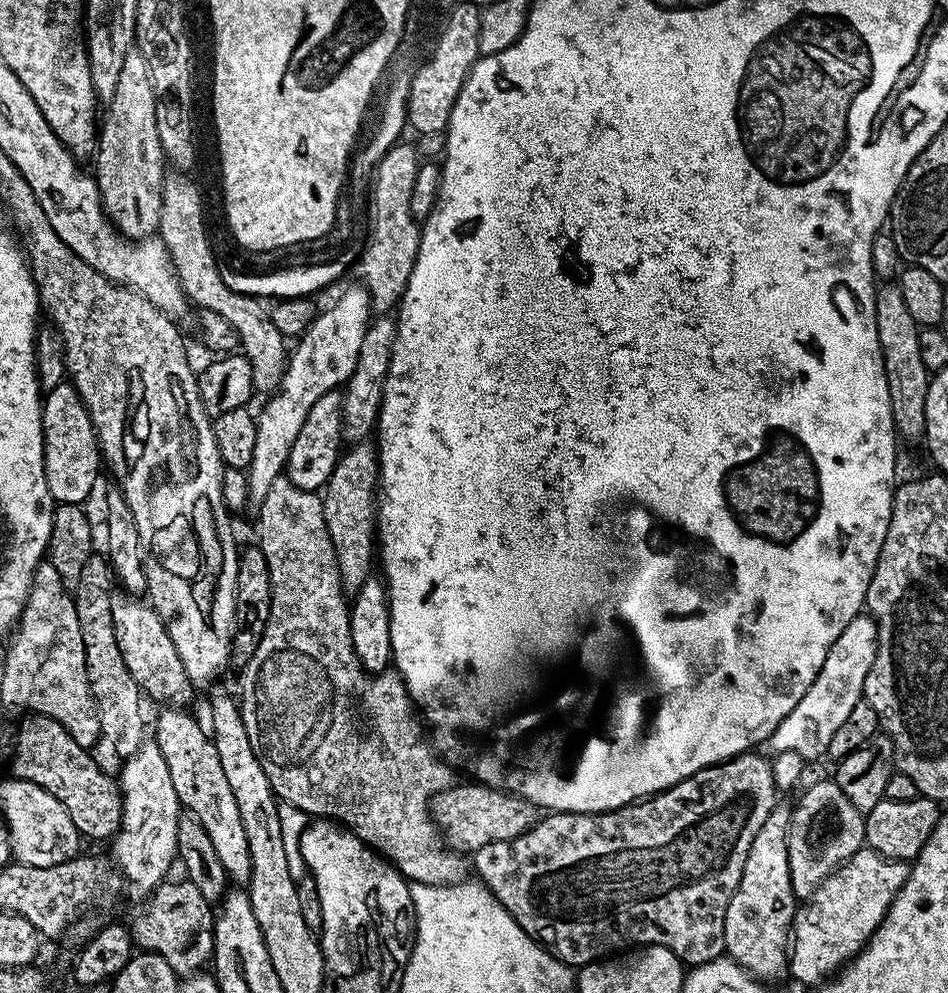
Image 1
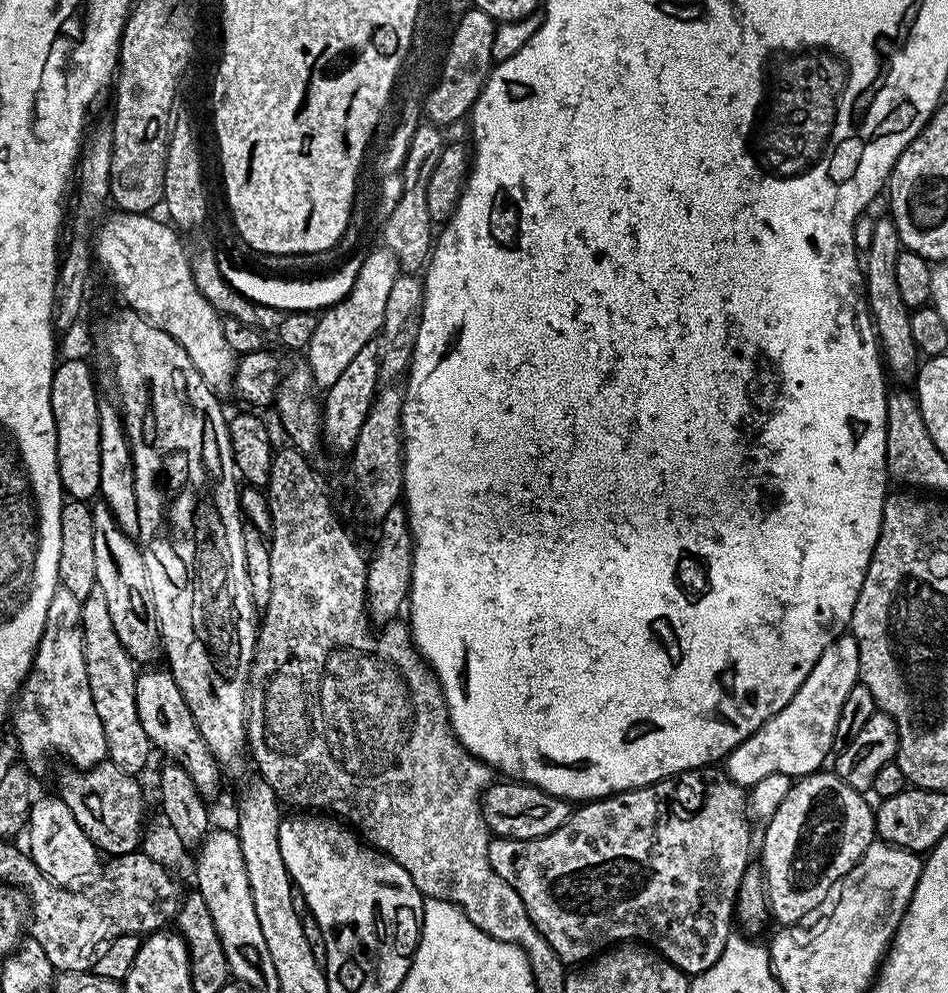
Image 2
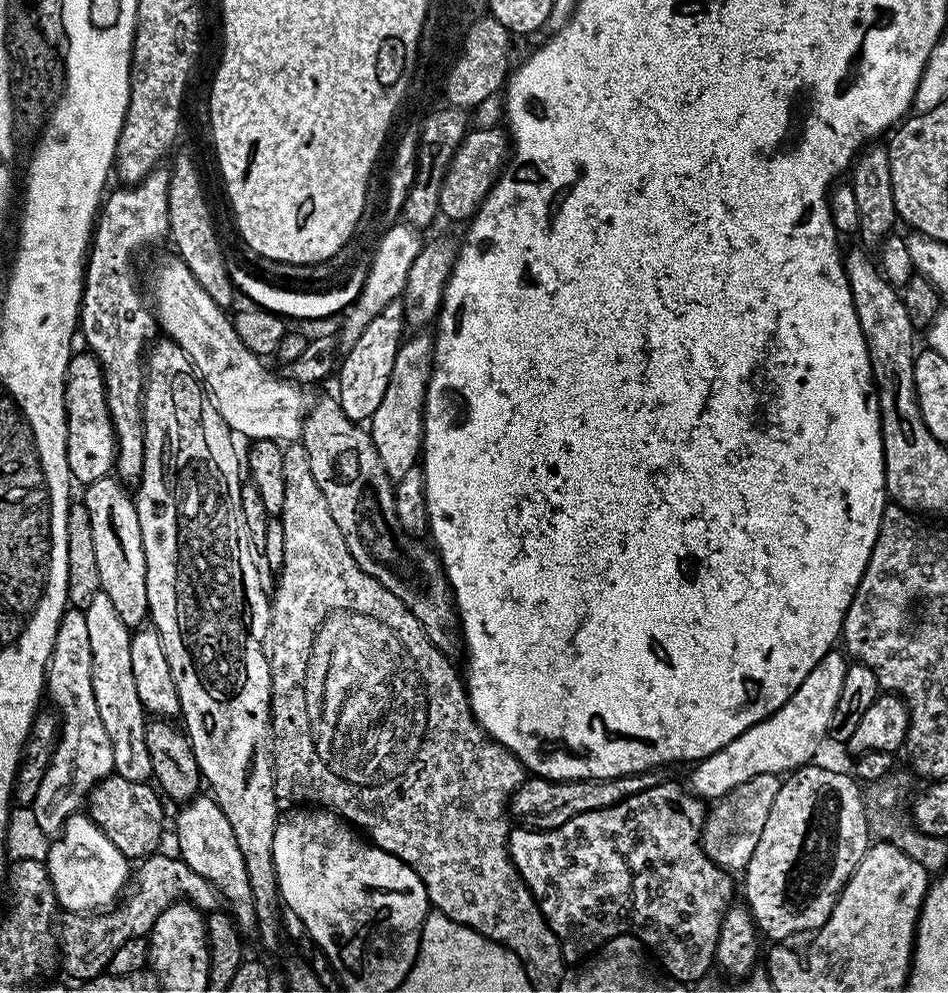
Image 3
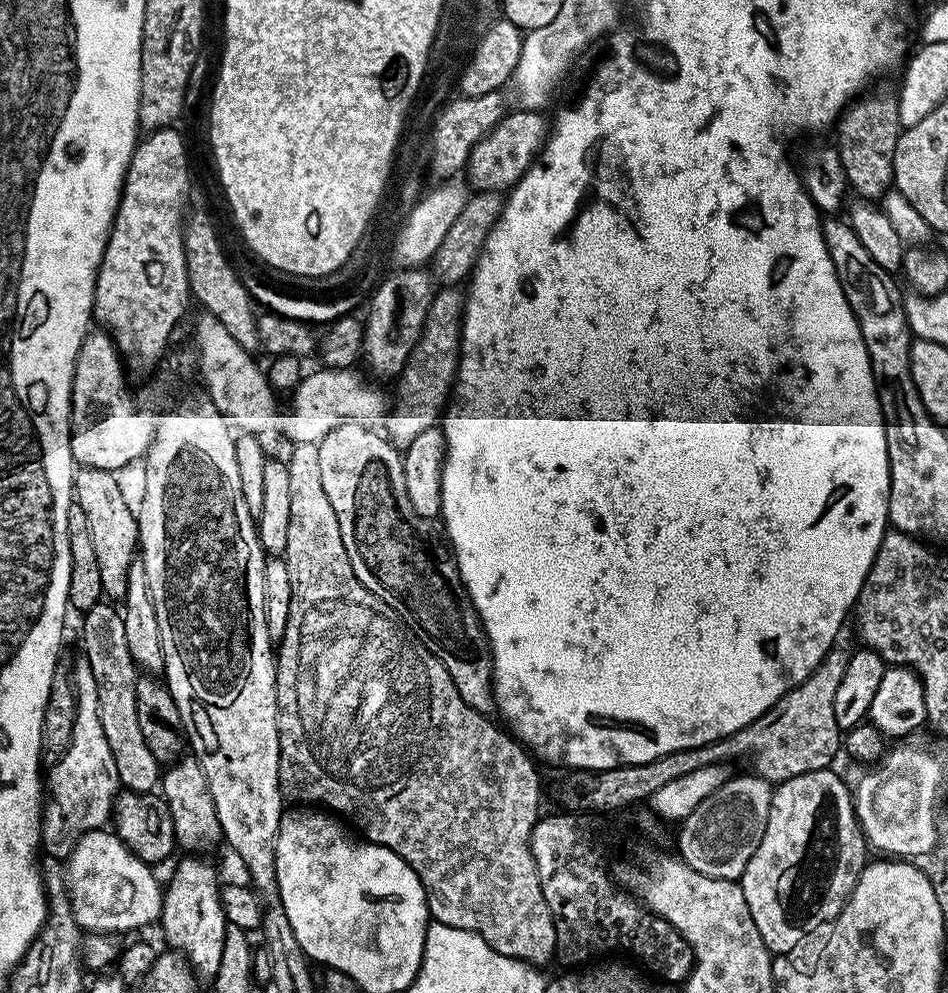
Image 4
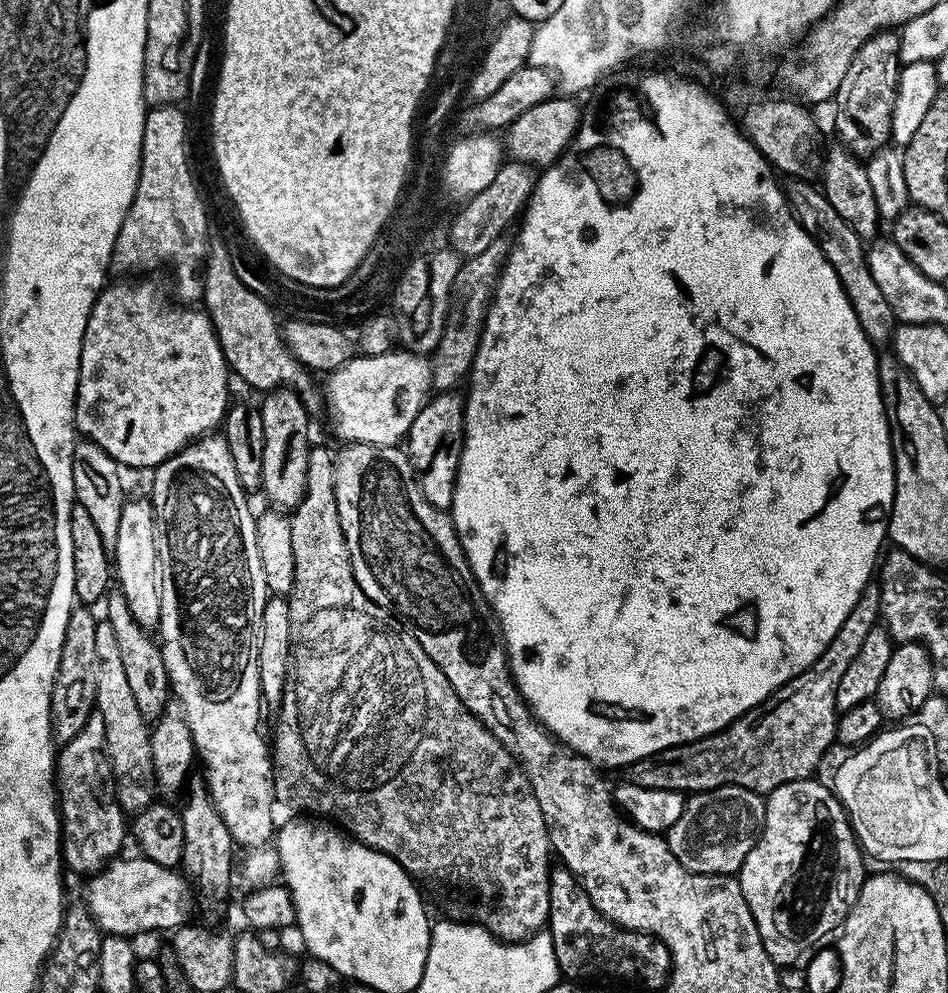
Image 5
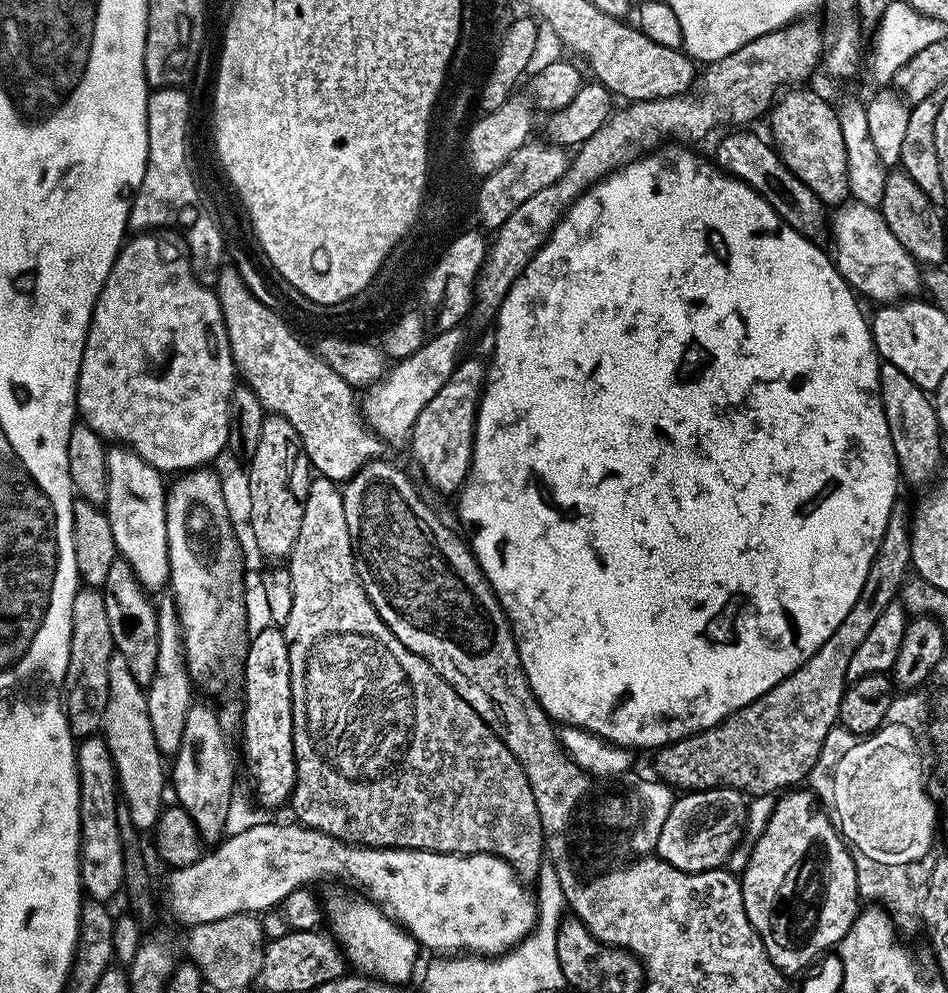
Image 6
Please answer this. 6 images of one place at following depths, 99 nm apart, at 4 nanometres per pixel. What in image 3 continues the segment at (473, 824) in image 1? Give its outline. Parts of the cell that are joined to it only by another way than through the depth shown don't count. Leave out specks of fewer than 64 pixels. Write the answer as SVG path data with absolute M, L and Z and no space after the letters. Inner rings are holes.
M656 770L635 772L629 776L606 778L605 780L542 780L525 779L517 788L510 801L510 812L525 828L543 830L557 828L570 818L578 818L578 814L586 814L590 810L602 810L606 806L614 806L634 794L642 794L642 790L650 790L650 786L658 786L662 782L661 773Z

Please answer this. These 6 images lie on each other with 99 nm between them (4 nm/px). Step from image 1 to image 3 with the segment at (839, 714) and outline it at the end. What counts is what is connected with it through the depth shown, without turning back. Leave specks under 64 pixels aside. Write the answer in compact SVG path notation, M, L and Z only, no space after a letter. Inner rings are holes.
M833 650L826 653L806 674L802 686L780 709L768 719L750 726L734 742L722 746L714 754L699 761L690 774L689 789L693 795L708 802L715 802L734 786L758 778L758 774L791 774L803 768L820 748L820 743L830 736L834 706L838 706L838 694L842 694L842 682L846 678L850 660L843 651Z

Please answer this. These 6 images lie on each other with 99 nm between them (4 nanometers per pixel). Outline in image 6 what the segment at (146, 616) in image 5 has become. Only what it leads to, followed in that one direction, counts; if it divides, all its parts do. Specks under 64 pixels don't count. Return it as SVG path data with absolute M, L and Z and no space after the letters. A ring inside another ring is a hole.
M109 447L104 458L108 467L106 511L110 530L114 530L114 542L119 559L132 567L145 592L156 594L159 588L169 587L170 558L166 542L165 477L131 448Z

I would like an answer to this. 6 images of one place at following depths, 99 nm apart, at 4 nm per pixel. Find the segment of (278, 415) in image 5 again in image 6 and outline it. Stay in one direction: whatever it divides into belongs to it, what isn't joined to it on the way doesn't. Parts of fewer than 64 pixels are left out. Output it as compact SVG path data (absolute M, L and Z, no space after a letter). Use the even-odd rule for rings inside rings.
M265 415L258 448L247 461L246 469L252 505L250 529L252 528L252 536L256 539L256 548L262 555L269 556L272 562L283 561L291 557L292 548L296 545L308 497L308 486L314 479L314 472L307 454L304 453L298 430L282 416Z

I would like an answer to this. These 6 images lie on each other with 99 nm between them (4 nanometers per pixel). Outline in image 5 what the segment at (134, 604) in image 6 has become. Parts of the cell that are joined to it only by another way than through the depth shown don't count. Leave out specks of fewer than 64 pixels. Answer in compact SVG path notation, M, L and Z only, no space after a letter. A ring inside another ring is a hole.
M119 590L107 593L102 604L103 608L108 615L105 616L106 623L114 629L122 666L126 669L126 682L130 685L130 691L134 693L134 702L138 702L138 710L142 710L142 718L149 722L162 719L170 707L174 693L159 643L149 629L138 626L134 614L130 614L130 606L126 604L126 598Z

